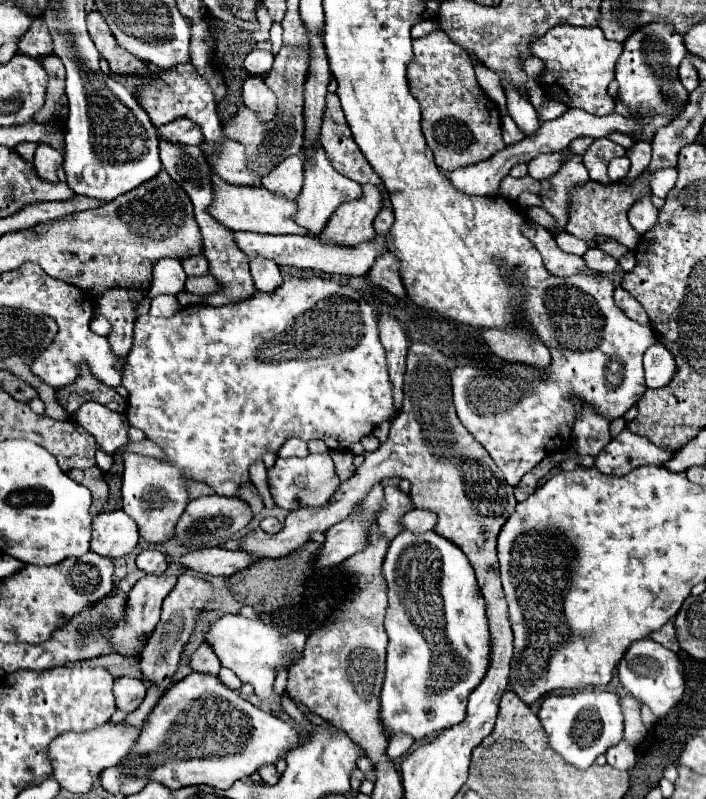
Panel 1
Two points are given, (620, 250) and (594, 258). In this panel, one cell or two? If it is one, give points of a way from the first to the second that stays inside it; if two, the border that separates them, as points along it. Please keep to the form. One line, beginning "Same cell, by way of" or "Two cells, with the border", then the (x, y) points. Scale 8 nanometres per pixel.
Two cells, with the border (596, 247), (599, 247), (599, 250), (606, 252), (606, 254), (609, 254), (610, 256), (613, 256), (618, 261)

